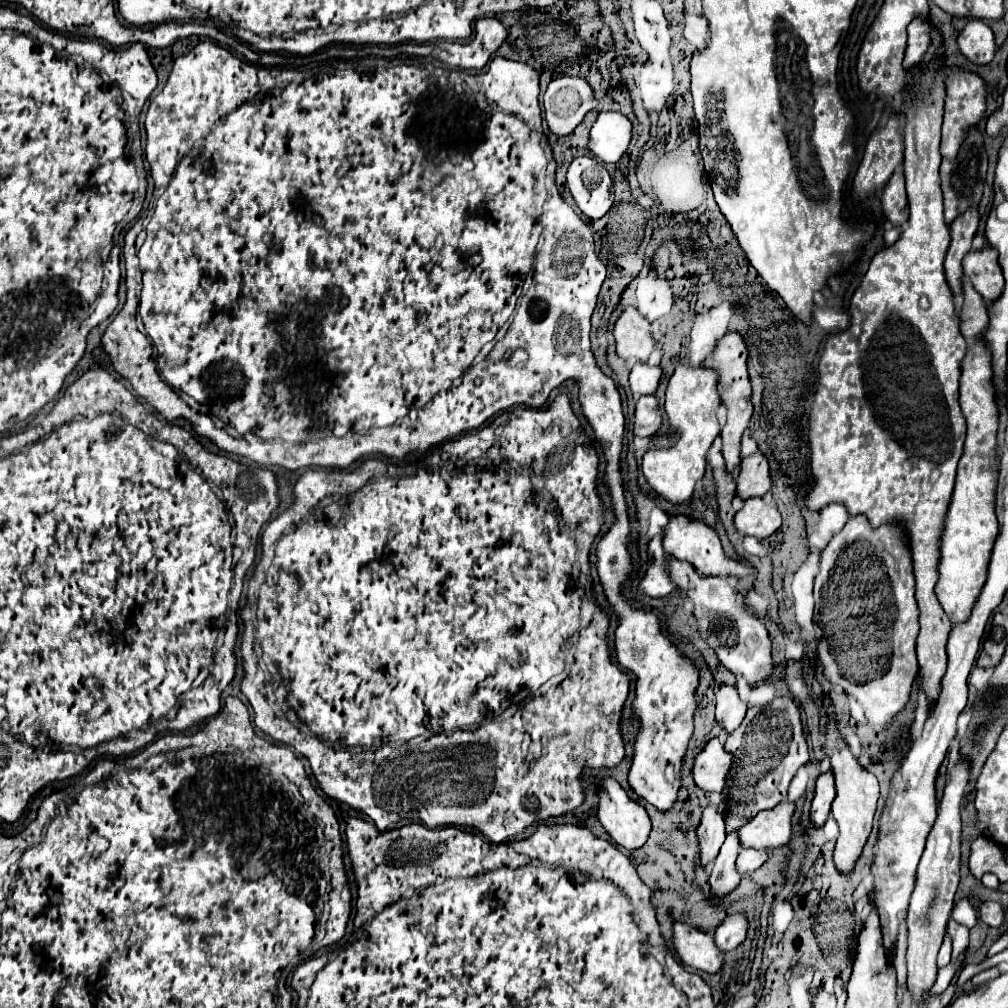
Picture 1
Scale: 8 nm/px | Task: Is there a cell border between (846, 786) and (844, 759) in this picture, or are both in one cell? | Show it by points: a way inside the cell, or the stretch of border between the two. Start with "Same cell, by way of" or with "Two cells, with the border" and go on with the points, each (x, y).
Same cell, by way of (848, 773)

